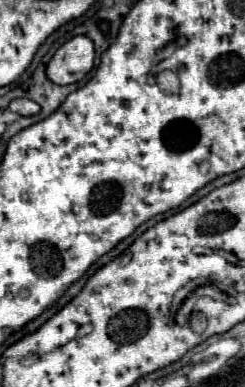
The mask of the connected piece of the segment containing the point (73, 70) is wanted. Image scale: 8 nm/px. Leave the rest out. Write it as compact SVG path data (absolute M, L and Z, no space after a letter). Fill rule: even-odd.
M78 35L66 41L55 52L46 68L46 75L57 85L68 85L83 80L93 69L95 48L93 41Z

